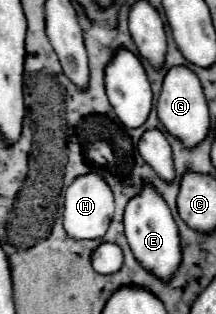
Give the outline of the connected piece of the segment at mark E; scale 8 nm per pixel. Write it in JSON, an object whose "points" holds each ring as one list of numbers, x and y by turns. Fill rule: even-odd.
{"points":[[147,182,147,186,143,186,143,190,135,198,131,198,131,202,125,208,123,222,125,222,127,242,129,242,135,258,155,276,169,280,169,276,173,276,173,272,177,270,177,266,181,262,179,234,177,234,177,224,171,216,167,202,163,202,163,198,159,198,159,194,155,194,155,186,151,186,151,182]]}

